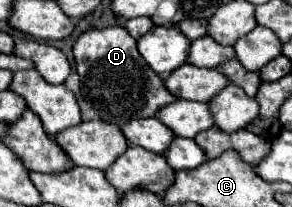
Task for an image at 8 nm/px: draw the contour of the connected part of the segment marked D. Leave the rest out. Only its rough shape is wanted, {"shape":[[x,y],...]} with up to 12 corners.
{"shape":[[123,26],[73,46],[83,100],[109,124],[177,100]]}

